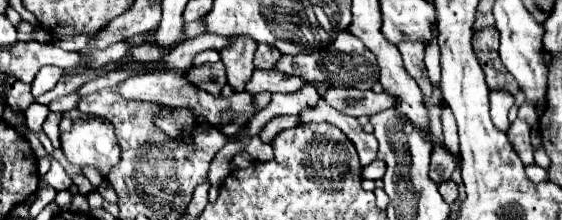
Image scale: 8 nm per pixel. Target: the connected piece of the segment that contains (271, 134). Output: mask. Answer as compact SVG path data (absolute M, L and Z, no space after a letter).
M280 116L269 121L260 132L260 138L266 143L273 141L274 137L282 130L293 128L299 124L298 116Z

